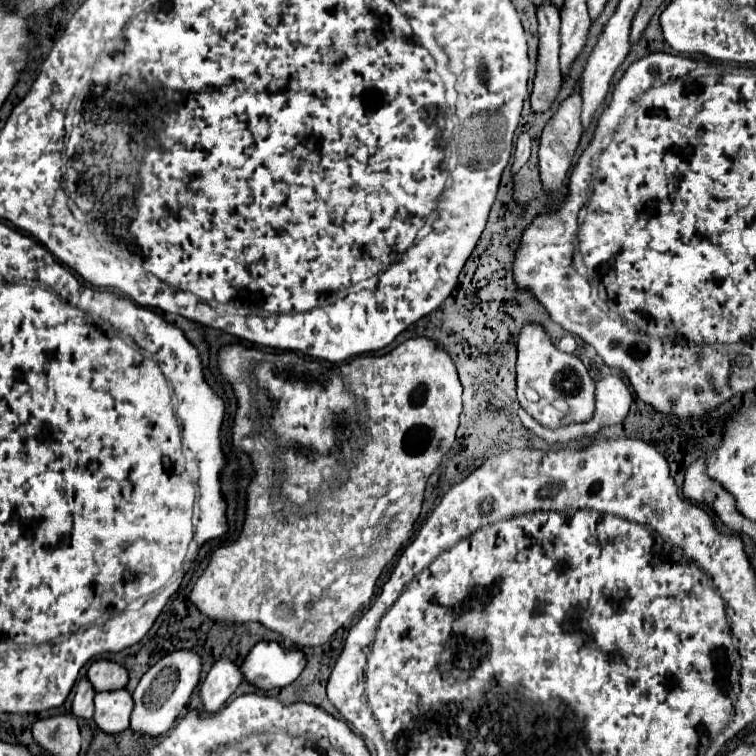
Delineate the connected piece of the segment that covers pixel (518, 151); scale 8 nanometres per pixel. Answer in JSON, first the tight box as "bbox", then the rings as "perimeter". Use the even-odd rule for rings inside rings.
{"bbox":[511,133,531,175],"perimeter":[[[521,133],[517,139],[517,147],[515,147],[515,161],[511,165],[513,175],[529,161],[529,155],[531,155],[531,137],[527,133]]]}

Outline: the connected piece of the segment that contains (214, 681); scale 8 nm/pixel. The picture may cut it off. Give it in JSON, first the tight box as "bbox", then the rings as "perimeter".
{"bbox":[199,659,243,713],"perimeter":[[[219,659],[199,687],[199,699],[203,703],[203,709],[207,713],[219,711],[241,681],[243,681],[241,669],[231,661]]]}

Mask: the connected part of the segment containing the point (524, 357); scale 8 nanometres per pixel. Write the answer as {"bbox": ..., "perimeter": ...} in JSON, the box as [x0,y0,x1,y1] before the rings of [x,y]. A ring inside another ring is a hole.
{"bbox":[517,323,595,427],"perimeter":[[[529,323],[529,325],[523,325],[523,329],[519,333],[519,339],[517,339],[517,397],[519,397],[521,407],[529,415],[537,417],[537,421],[541,425],[559,427],[559,425],[571,423],[571,421],[587,421],[593,415],[593,409],[595,409],[595,401],[593,401],[595,399],[595,381],[589,377],[589,373],[587,373],[585,365],[581,363],[581,359],[577,359],[575,355],[569,355],[569,353],[559,351],[551,343],[551,337],[543,329],[543,325]],[[557,397],[565,401],[565,407],[563,409],[557,409],[553,405],[553,401]]]}

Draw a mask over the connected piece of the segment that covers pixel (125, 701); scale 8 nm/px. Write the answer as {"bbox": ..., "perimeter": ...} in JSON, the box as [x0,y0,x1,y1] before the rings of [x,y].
{"bbox":[93,689,133,735],"perimeter":[[[125,689],[105,691],[105,693],[95,695],[93,721],[107,735],[115,735],[115,733],[125,731],[129,727],[131,711],[133,711],[133,699]]]}

